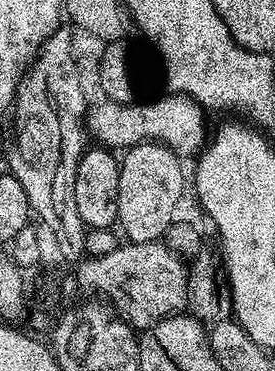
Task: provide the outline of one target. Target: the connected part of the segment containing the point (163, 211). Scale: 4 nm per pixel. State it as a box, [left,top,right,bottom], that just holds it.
[117,142,183,242]

